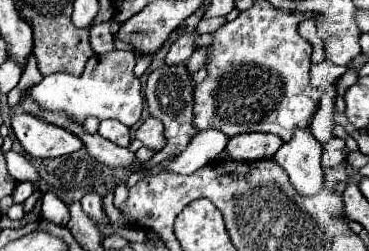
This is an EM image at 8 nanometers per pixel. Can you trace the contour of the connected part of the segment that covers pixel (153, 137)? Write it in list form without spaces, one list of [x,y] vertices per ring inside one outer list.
[[[148,118],[148,120],[144,120],[140,126],[138,126],[138,130],[136,130],[136,138],[138,140],[142,140],[142,144],[144,146],[148,146],[148,148],[154,148],[154,152],[156,150],[160,150],[164,144],[164,136],[162,136],[162,124],[160,124],[160,120],[156,120],[156,118]]]

